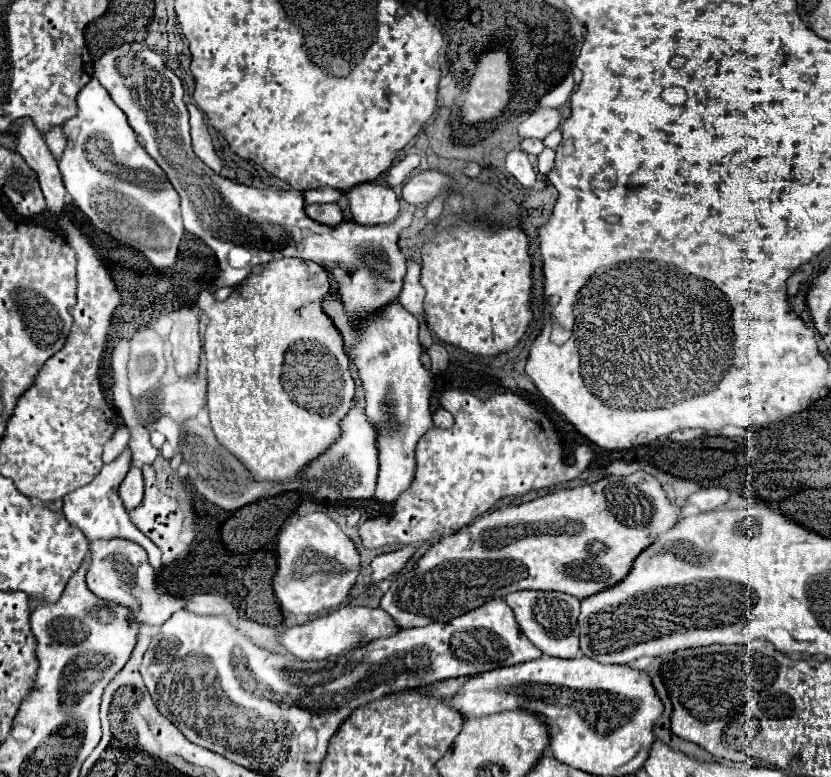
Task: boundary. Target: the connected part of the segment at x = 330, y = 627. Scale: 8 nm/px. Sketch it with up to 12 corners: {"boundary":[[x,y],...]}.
{"boundary":[[348,605],[278,641],[318,661],[398,631],[384,609]]}

